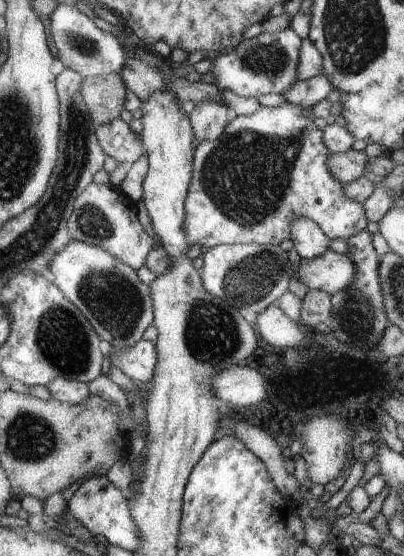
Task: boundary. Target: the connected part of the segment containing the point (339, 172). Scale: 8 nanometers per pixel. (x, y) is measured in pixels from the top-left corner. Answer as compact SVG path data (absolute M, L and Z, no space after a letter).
M350 149L343 153L331 153L326 166L329 166L329 173L334 175L342 184L348 184L364 177L368 157L365 152L354 152Z

